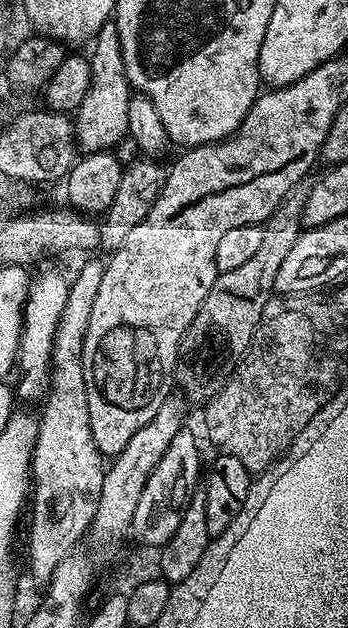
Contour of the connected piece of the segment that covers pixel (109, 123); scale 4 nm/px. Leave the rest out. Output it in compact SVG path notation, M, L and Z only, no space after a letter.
M116 23L104 24L92 41L93 53L88 53L91 70L91 86L87 86L87 94L83 94L83 102L77 108L73 121L73 135L82 153L99 152L112 149L121 140L126 139L127 106L131 89L125 77L123 54L119 46L119 30Z

